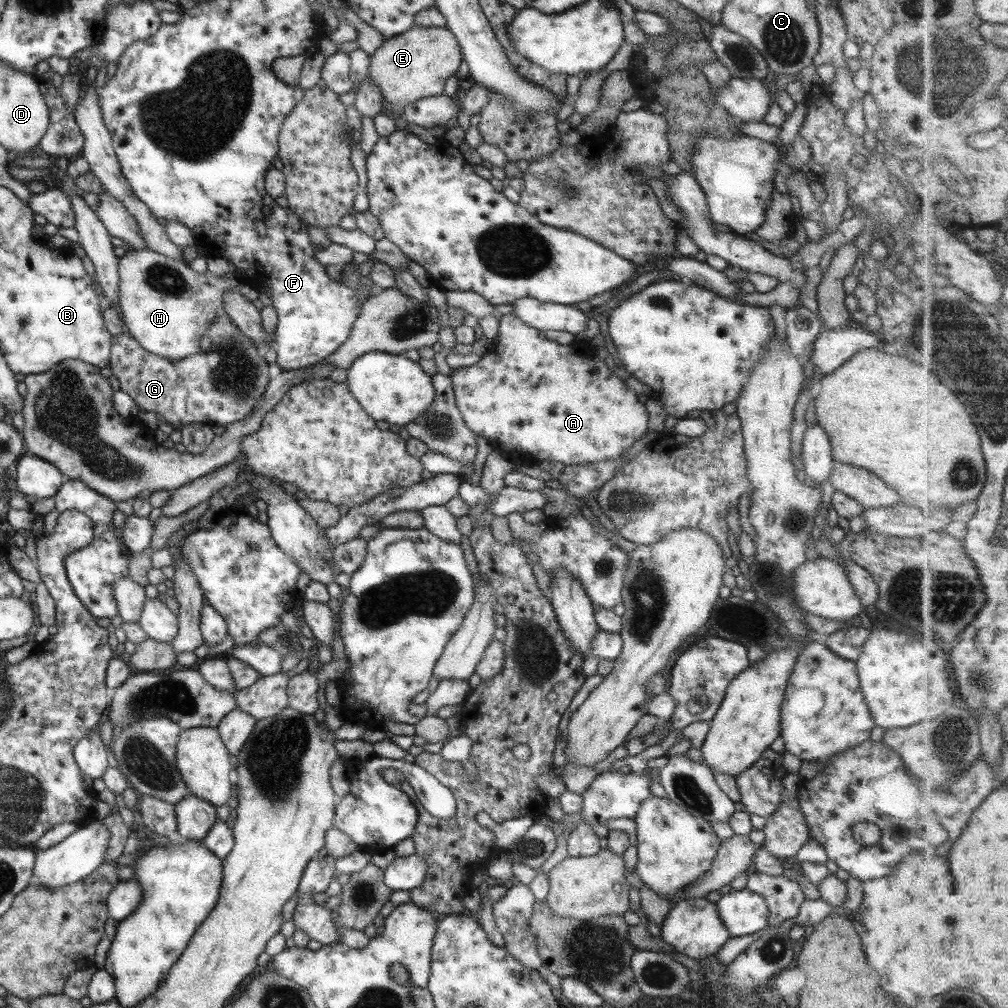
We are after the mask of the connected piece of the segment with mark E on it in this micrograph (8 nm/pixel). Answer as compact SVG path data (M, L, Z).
M414 25L377 47L370 55L365 79L379 87L386 107L399 110L417 100L441 95L443 83L457 72L461 59L459 45L449 29Z

